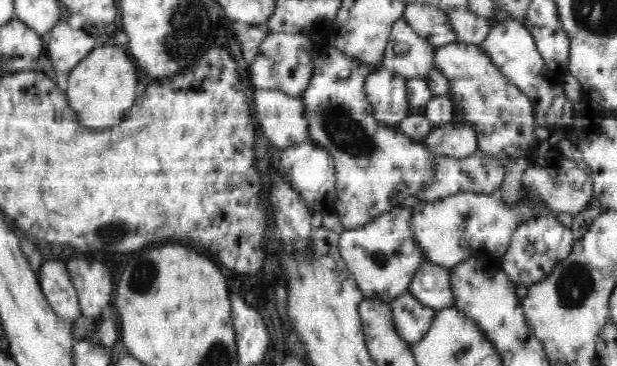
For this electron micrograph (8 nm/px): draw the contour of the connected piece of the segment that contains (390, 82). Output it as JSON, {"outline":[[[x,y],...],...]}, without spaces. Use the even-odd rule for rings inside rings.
{"outline":[[[382,67],[367,77],[365,94],[373,107],[374,119],[388,127],[397,127],[411,114],[407,100],[407,81],[401,75]]]}

